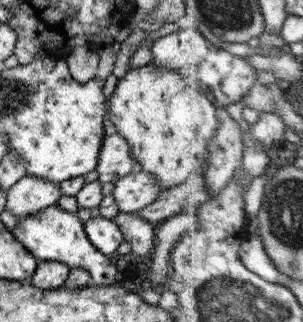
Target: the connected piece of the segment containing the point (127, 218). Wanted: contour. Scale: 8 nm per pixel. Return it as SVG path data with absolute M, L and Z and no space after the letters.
M119 210L111 220L120 229L122 239L130 244L134 256L142 258L147 254L151 255L155 244L153 230L155 225L151 225L143 218L138 218L132 212L127 213Z

